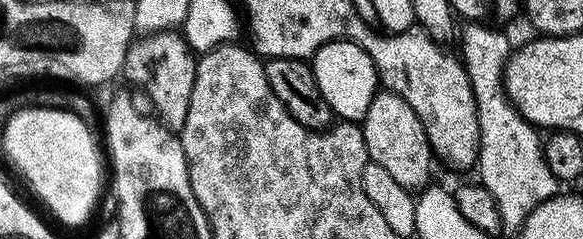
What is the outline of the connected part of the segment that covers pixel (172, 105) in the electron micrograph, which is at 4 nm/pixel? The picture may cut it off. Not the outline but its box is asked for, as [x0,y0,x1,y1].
[122,31,197,131]

